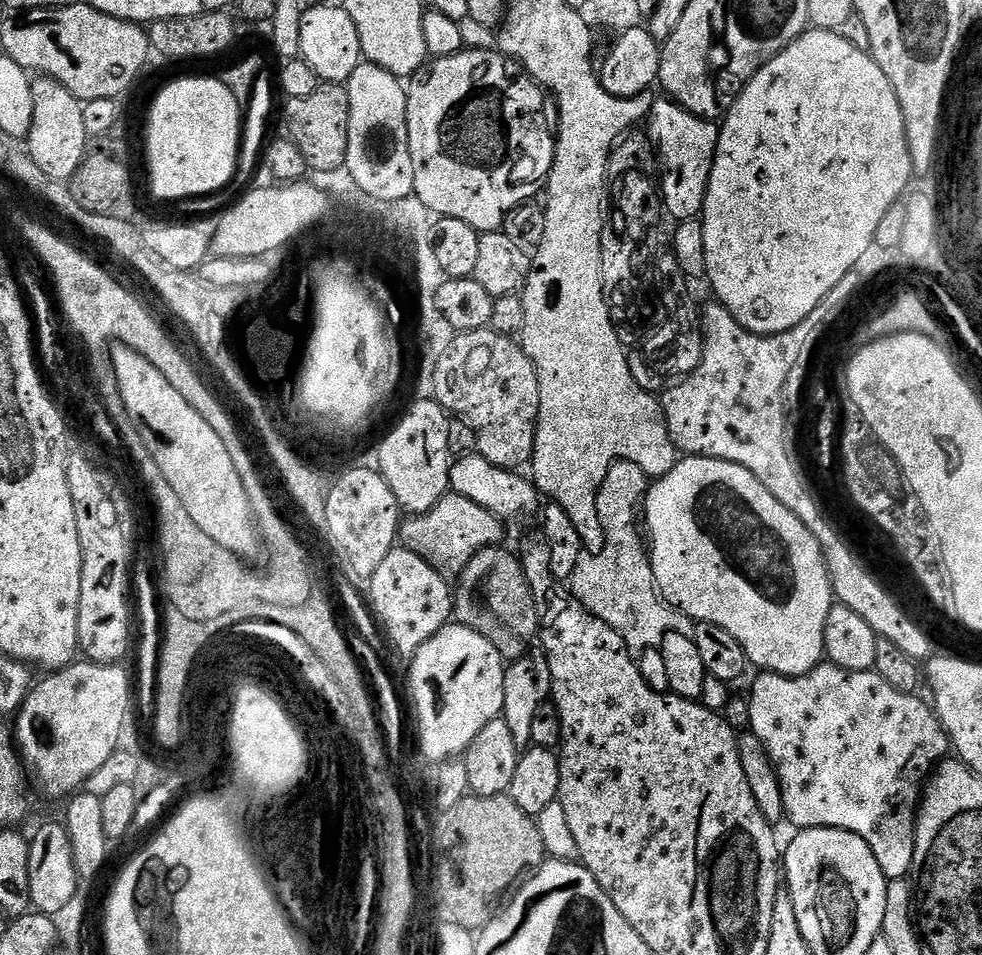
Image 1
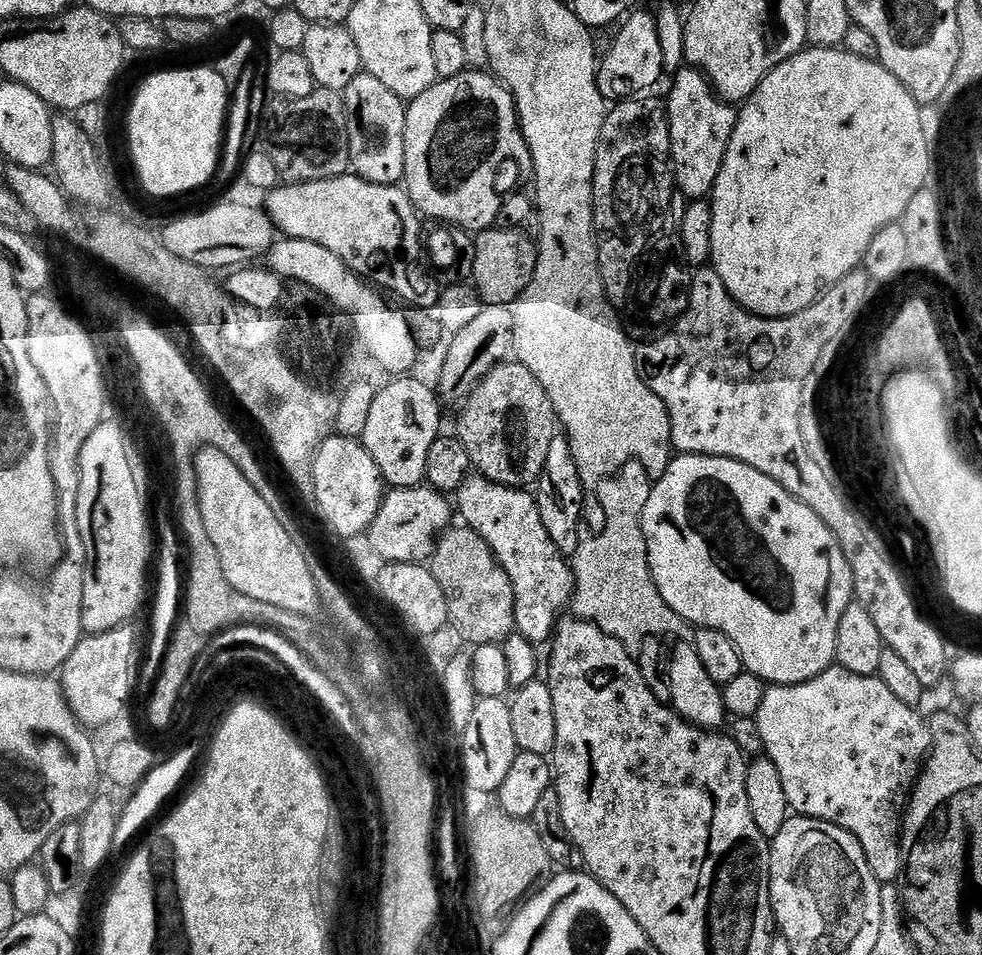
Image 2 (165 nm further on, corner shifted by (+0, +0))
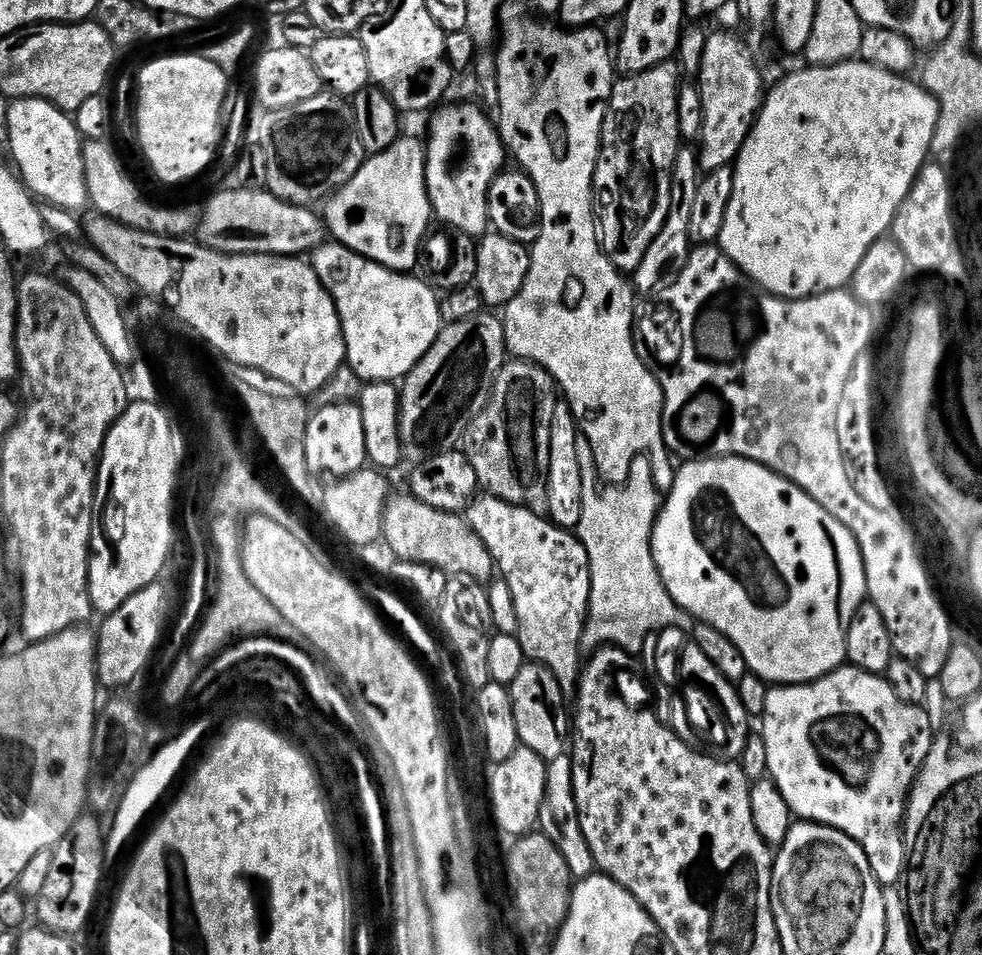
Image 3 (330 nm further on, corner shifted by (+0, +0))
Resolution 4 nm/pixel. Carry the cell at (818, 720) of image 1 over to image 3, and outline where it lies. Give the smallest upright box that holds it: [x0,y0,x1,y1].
[762,666,934,886]

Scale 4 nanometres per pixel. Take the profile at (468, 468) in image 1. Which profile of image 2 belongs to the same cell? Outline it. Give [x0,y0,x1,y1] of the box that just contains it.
[454,474,576,645]

